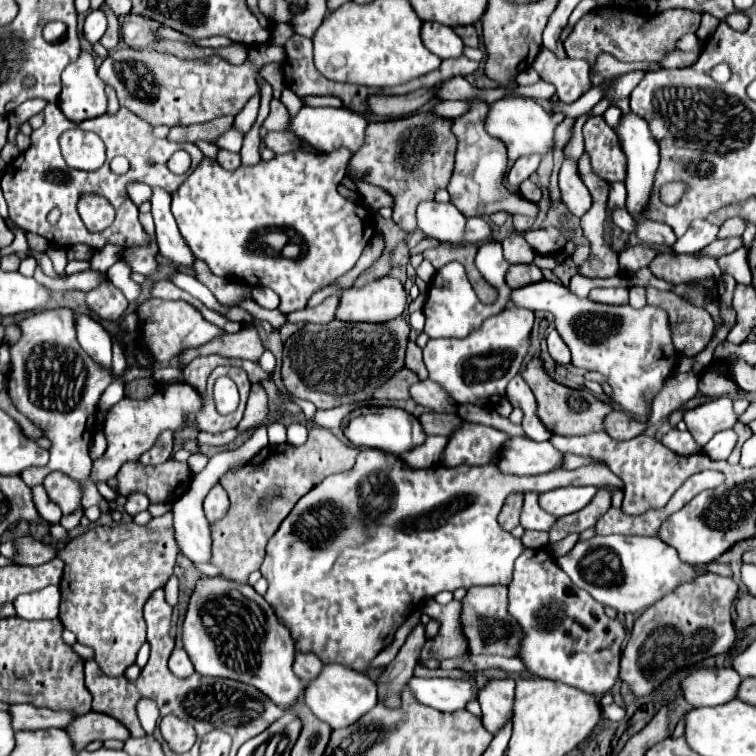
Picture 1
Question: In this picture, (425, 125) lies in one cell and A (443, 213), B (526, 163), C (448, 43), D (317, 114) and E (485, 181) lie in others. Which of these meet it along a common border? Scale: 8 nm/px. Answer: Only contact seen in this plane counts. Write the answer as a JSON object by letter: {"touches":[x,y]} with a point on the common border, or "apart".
{"A":{"touches":[416,210]},"B":"apart","C":"apart","D":{"touches":[364,139]},"E":{"touches":[455,152]}}

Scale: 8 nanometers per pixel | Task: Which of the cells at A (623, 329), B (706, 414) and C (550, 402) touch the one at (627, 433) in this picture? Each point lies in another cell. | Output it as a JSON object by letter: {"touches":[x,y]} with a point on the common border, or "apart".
{"A":{"touches":[629,413]},"B":"apart","C":{"touches":[604,419]}}

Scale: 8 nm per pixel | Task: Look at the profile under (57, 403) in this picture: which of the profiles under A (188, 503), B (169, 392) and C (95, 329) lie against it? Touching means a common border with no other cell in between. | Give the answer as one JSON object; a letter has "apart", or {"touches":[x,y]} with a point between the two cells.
{"A":"apart","B":{"touches":[90,471]},"C":{"touches":[85,351]}}

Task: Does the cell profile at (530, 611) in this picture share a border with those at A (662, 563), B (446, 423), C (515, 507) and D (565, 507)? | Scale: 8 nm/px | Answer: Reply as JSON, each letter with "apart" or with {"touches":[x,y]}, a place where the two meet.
{"A":{"touches":[577,585]},"B":"apart","C":"apart","D":"apart"}

